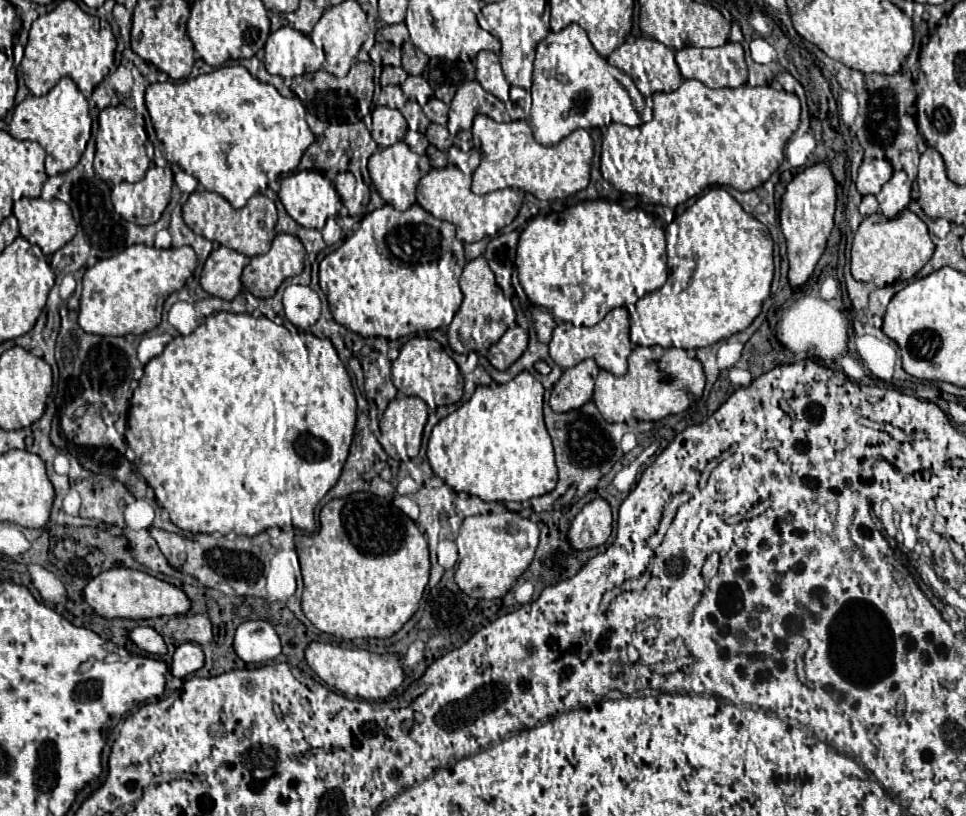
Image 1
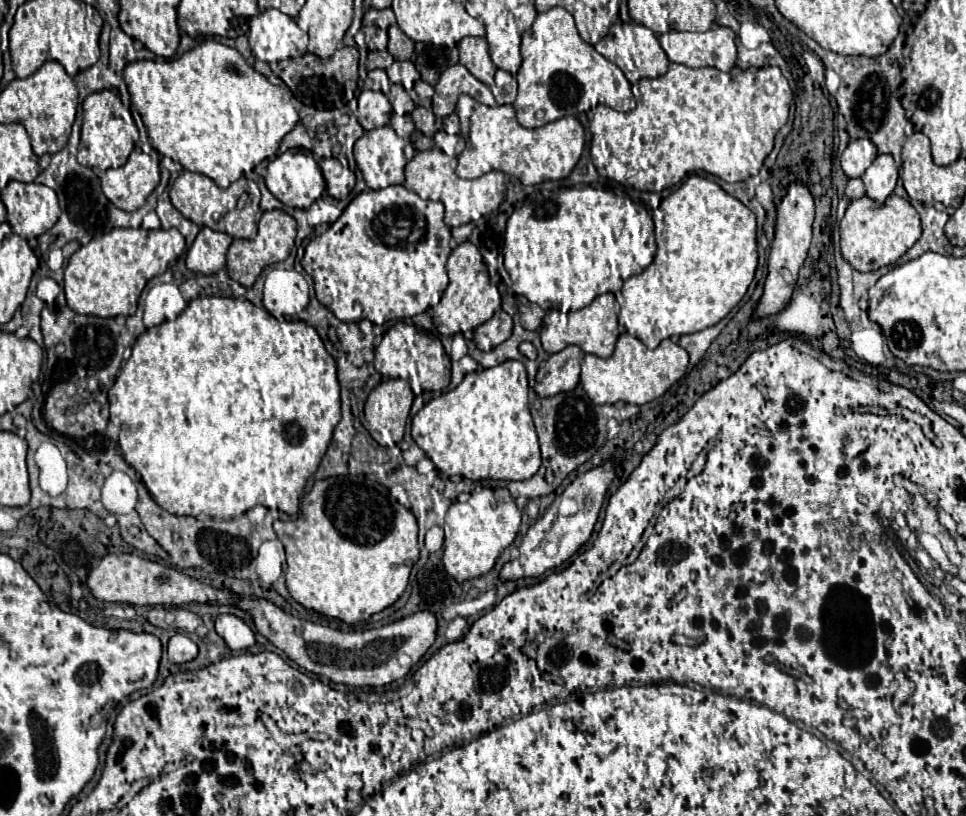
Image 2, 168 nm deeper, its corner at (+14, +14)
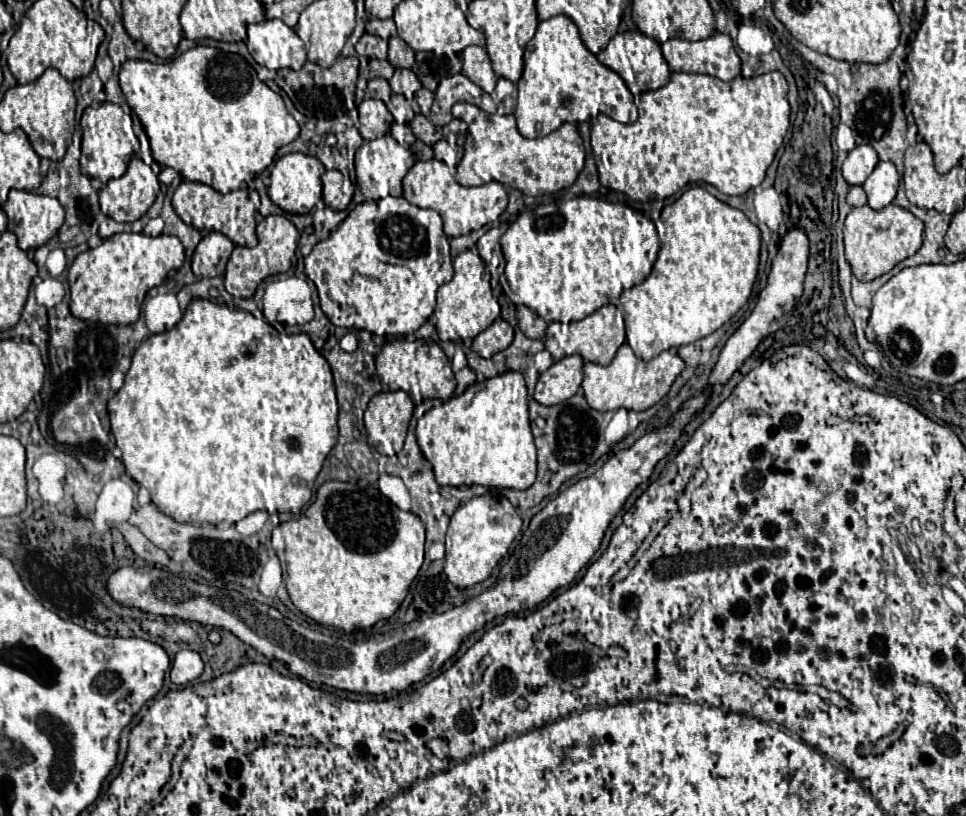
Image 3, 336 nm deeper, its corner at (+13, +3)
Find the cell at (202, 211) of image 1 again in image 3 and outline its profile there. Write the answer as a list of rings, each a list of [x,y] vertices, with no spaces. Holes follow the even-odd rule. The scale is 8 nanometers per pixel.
[[[181,182],[179,188],[173,194],[173,210],[177,216],[197,228],[197,230],[207,230],[207,232],[221,232],[225,234],[233,244],[237,246],[257,246],[257,236],[255,236],[255,204],[249,198],[247,190],[233,190],[229,194],[219,194],[207,184],[201,182]]]

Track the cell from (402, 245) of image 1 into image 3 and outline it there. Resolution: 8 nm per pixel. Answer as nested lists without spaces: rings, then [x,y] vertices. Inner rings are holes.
[[[403,196],[367,200],[357,204],[327,240],[313,246],[309,256],[305,256],[305,274],[315,282],[321,310],[335,326],[367,330],[381,336],[409,336],[433,314],[437,288],[453,278],[449,238],[443,234],[441,216],[435,210],[413,206]]]

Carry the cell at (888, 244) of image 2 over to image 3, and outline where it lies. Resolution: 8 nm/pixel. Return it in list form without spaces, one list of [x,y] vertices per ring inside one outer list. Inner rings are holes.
[[[889,204],[881,210],[873,210],[871,206],[861,206],[853,208],[847,214],[843,234],[845,234],[845,256],[851,264],[853,274],[859,280],[869,282],[889,272],[897,262],[913,256],[921,248],[923,222],[897,204]]]

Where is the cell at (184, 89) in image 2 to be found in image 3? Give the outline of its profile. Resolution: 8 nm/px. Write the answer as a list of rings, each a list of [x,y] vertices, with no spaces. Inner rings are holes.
[[[195,46],[187,52],[183,52],[181,56],[173,58],[173,62],[165,62],[165,64],[155,64],[155,62],[147,62],[147,60],[127,60],[123,66],[121,66],[121,72],[119,72],[119,82],[121,82],[121,90],[123,90],[123,96],[127,100],[127,104],[131,106],[131,110],[139,116],[147,136],[149,136],[149,144],[151,144],[151,152],[153,152],[153,158],[155,162],[159,162],[161,166],[169,166],[173,170],[177,170],[185,180],[191,180],[191,182],[201,182],[201,184],[207,184],[211,188],[215,188],[217,192],[221,194],[227,194],[231,190],[237,190],[245,184],[245,180],[253,174],[259,174],[263,172],[275,158],[277,150],[289,142],[293,142],[297,136],[299,136],[299,124],[295,122],[295,118],[287,112],[285,108],[285,102],[283,98],[273,92],[267,84],[263,84],[259,78],[257,78],[257,72],[253,70],[253,66],[239,54],[227,54],[227,52],[221,52],[217,48],[211,48],[211,46]]]

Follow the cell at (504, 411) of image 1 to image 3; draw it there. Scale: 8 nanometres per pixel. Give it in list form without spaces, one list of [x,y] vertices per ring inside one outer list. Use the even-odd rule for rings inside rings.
[[[505,372],[501,376],[475,382],[461,396],[453,396],[441,406],[431,408],[417,420],[417,442],[423,456],[431,462],[439,486],[495,486],[527,490],[535,482],[537,456],[527,412],[527,386],[521,372]]]

